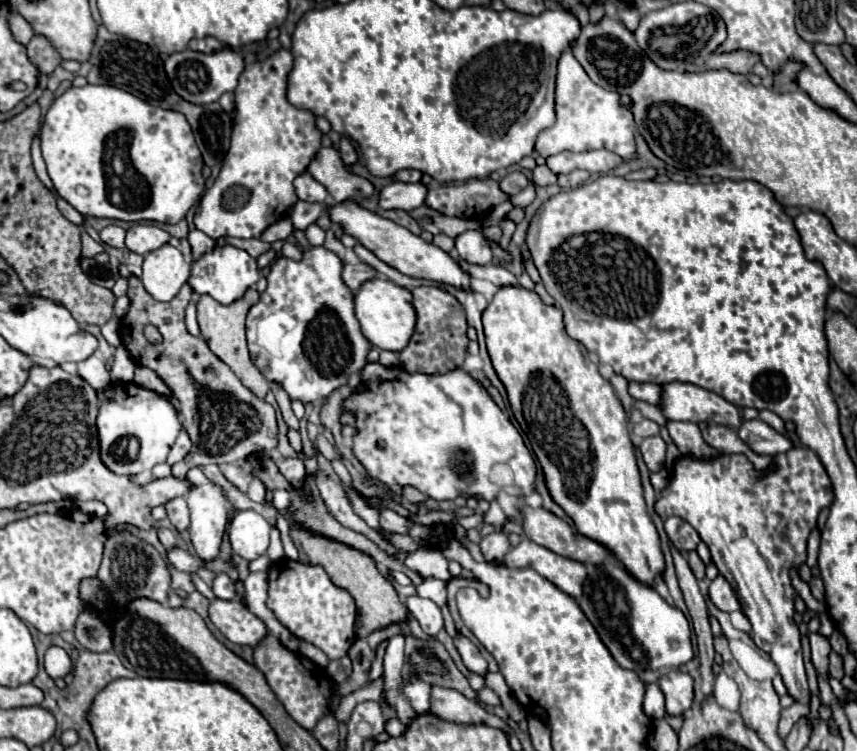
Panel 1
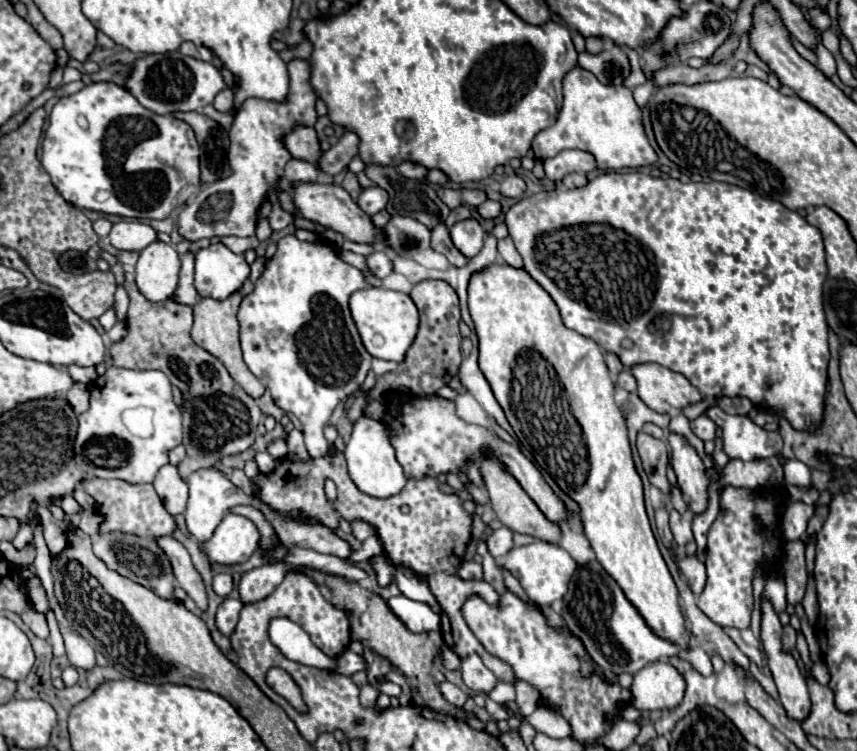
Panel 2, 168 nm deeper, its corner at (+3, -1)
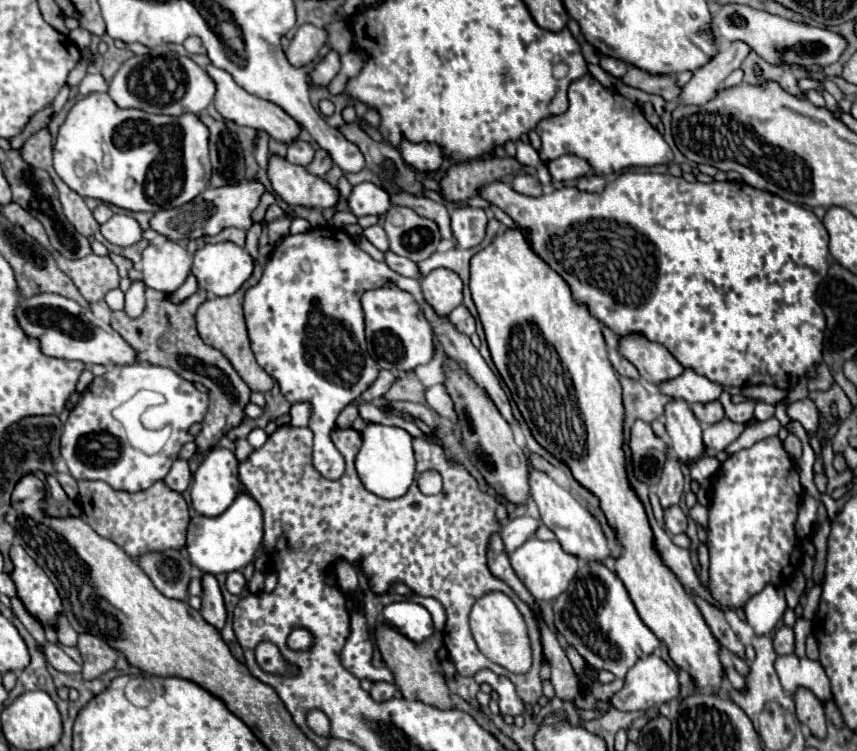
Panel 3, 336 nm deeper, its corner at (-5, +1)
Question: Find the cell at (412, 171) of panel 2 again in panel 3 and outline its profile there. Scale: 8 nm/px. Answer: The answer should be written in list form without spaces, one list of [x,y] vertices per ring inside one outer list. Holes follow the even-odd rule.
[[[402,142],[400,144],[400,154],[418,172],[436,172],[444,160],[440,146],[436,144],[412,144],[412,142]]]

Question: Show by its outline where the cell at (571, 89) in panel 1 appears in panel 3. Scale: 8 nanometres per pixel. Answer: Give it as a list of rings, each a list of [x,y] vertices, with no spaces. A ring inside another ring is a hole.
[[[584,74],[568,88],[570,106],[556,118],[546,118],[536,126],[542,140],[542,162],[564,154],[576,154],[594,168],[596,174],[620,172],[628,166],[658,166],[672,162],[672,150],[662,134],[644,118],[642,110],[622,94],[604,88],[592,74]]]

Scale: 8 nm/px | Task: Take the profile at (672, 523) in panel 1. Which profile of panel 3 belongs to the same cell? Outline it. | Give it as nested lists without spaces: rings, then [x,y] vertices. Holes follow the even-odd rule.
[[[670,506],[664,512],[664,520],[666,520],[666,530],[670,536],[686,532],[686,528],[688,528],[688,518],[680,506]]]

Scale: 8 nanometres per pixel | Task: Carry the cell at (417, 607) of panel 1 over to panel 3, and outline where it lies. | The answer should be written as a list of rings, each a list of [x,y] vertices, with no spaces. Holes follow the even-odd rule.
[[[412,600],[388,604],[384,608],[384,620],[414,642],[422,642],[434,632],[430,612]]]

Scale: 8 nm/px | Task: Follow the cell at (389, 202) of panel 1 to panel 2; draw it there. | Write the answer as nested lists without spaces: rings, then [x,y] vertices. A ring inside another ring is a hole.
[[[378,186],[364,188],[364,190],[360,192],[358,200],[356,200],[356,204],[358,204],[368,216],[374,216],[376,212],[384,210],[386,202],[388,202],[388,194],[386,194],[382,188],[378,188]]]

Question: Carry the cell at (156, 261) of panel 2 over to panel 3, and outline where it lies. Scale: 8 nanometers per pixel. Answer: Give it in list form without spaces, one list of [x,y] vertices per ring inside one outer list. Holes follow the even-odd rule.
[[[164,240],[162,244],[150,244],[142,252],[142,264],[144,284],[170,296],[188,278],[192,258],[180,244]]]

